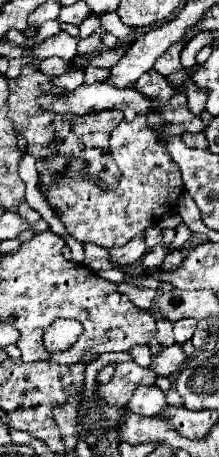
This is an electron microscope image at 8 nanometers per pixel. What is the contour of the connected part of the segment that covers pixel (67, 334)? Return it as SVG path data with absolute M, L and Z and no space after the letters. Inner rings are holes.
M54 320L52 326L44 332L44 338L46 338L46 348L48 350L64 350L64 348L70 348L78 336L82 332L82 324L76 322L76 320ZM52 338L52 346L48 344Z

